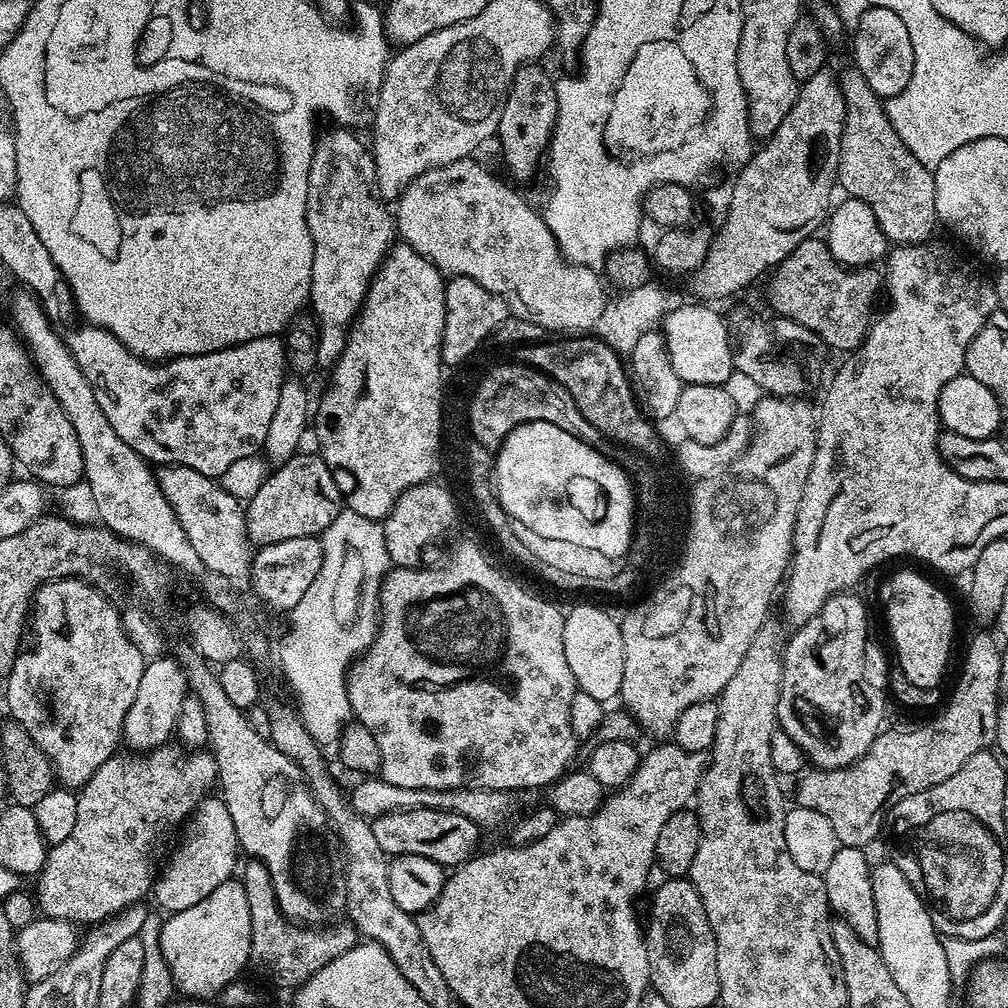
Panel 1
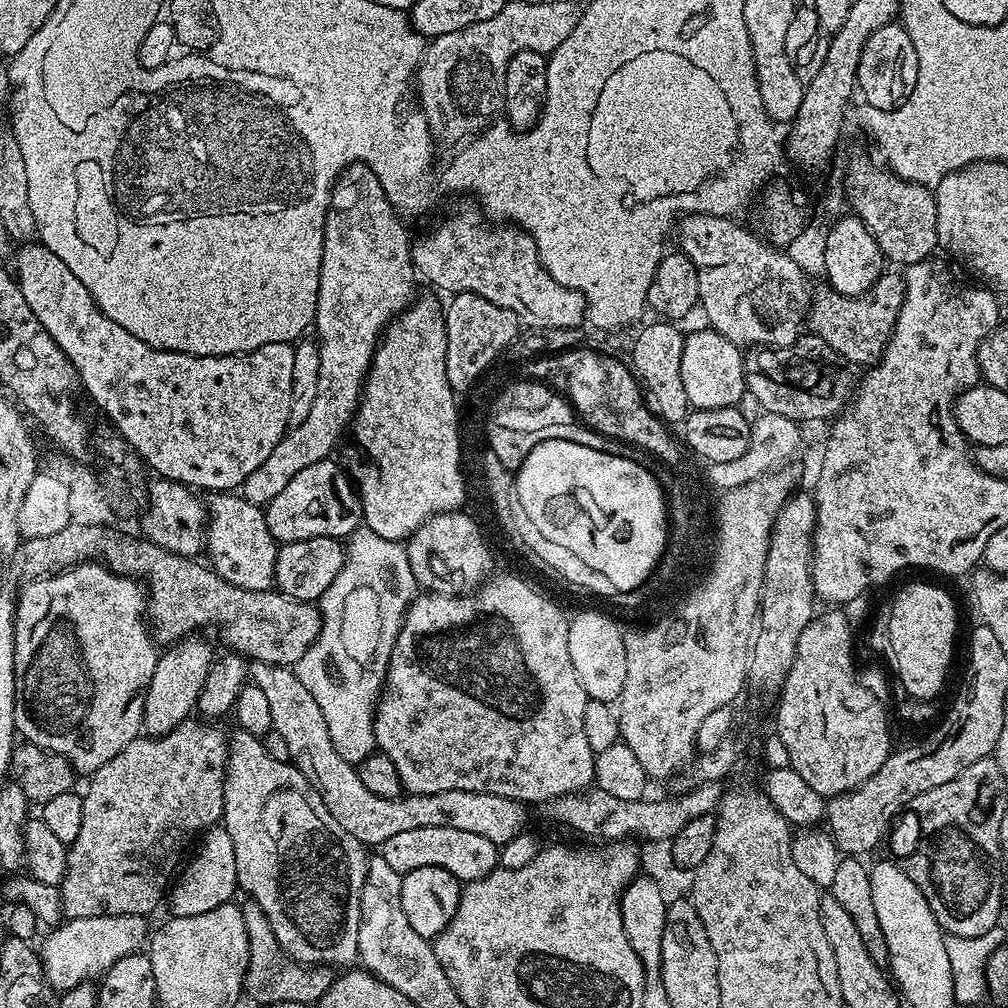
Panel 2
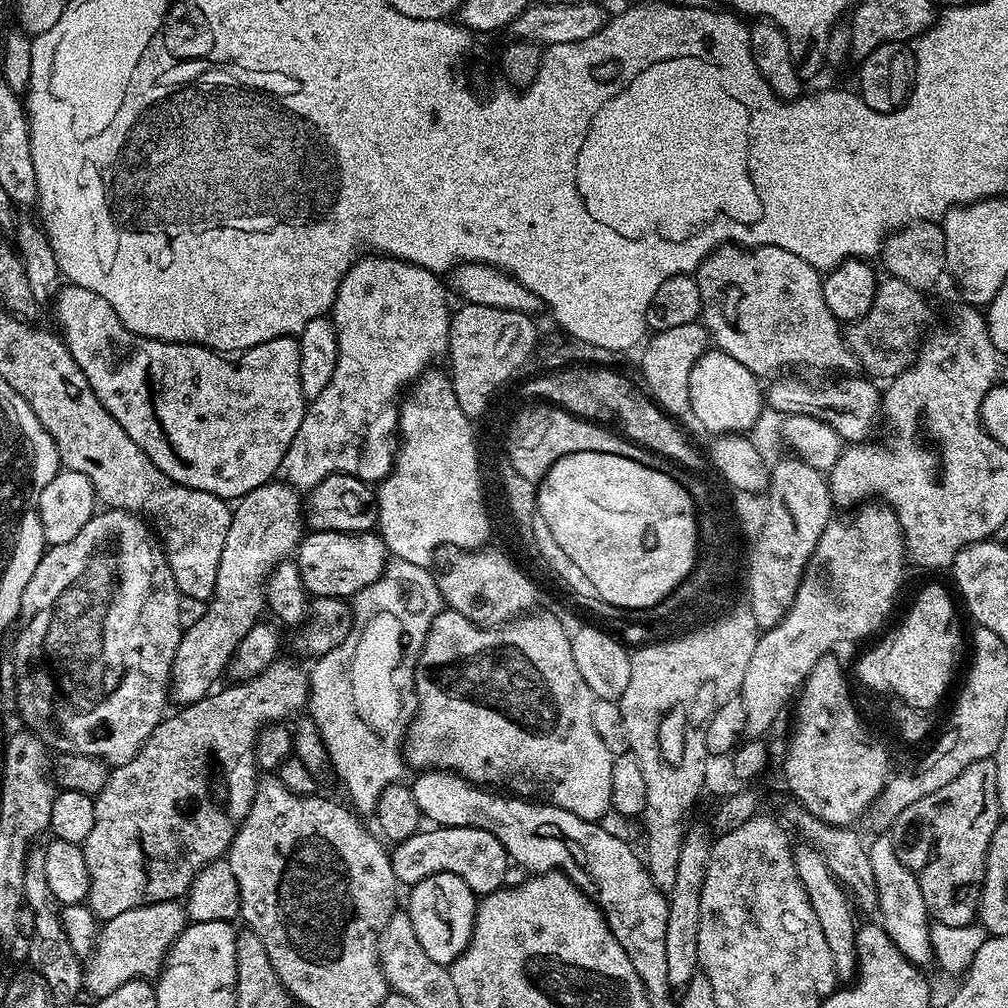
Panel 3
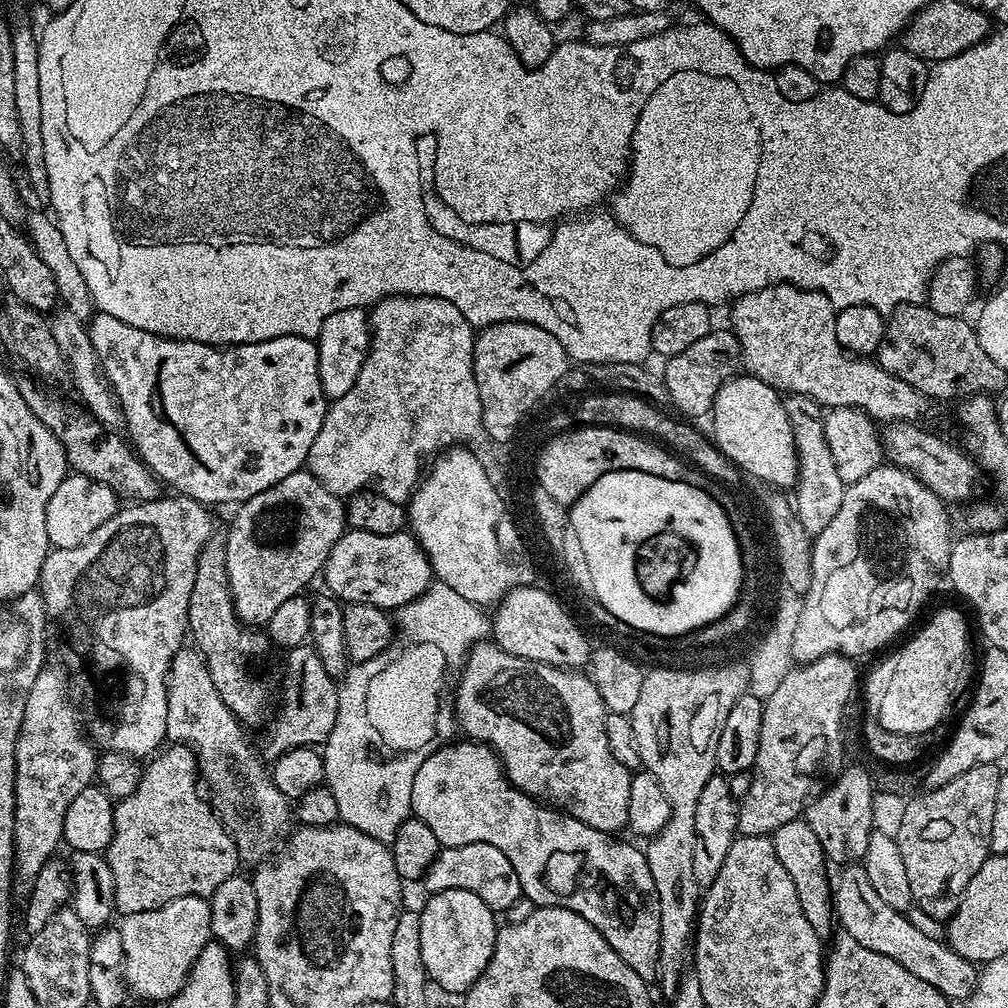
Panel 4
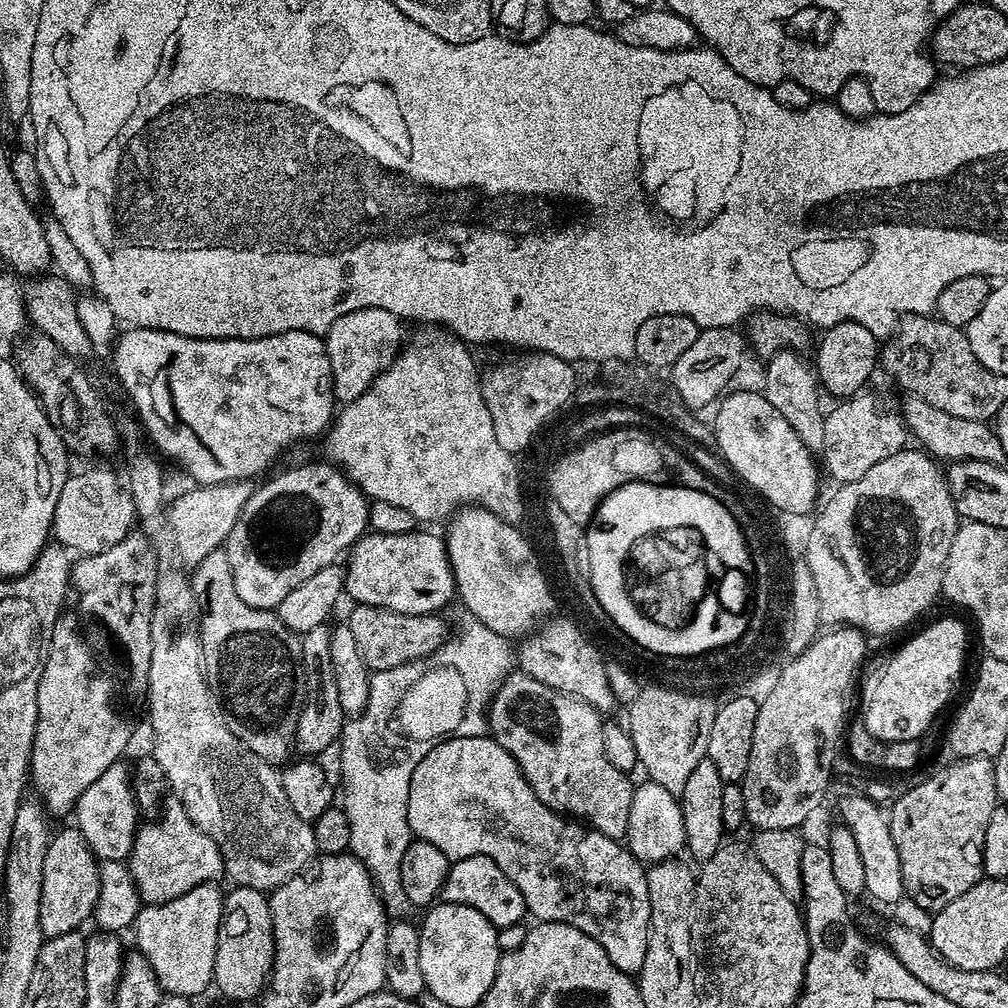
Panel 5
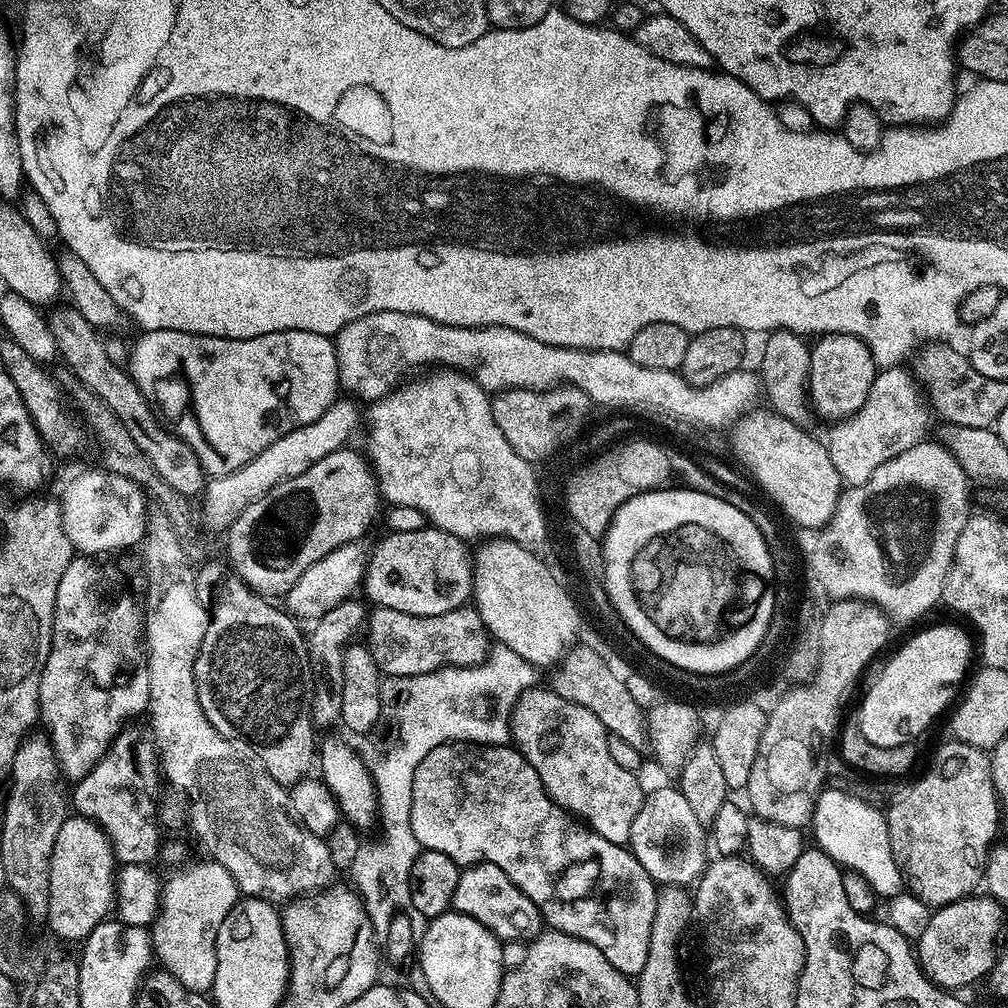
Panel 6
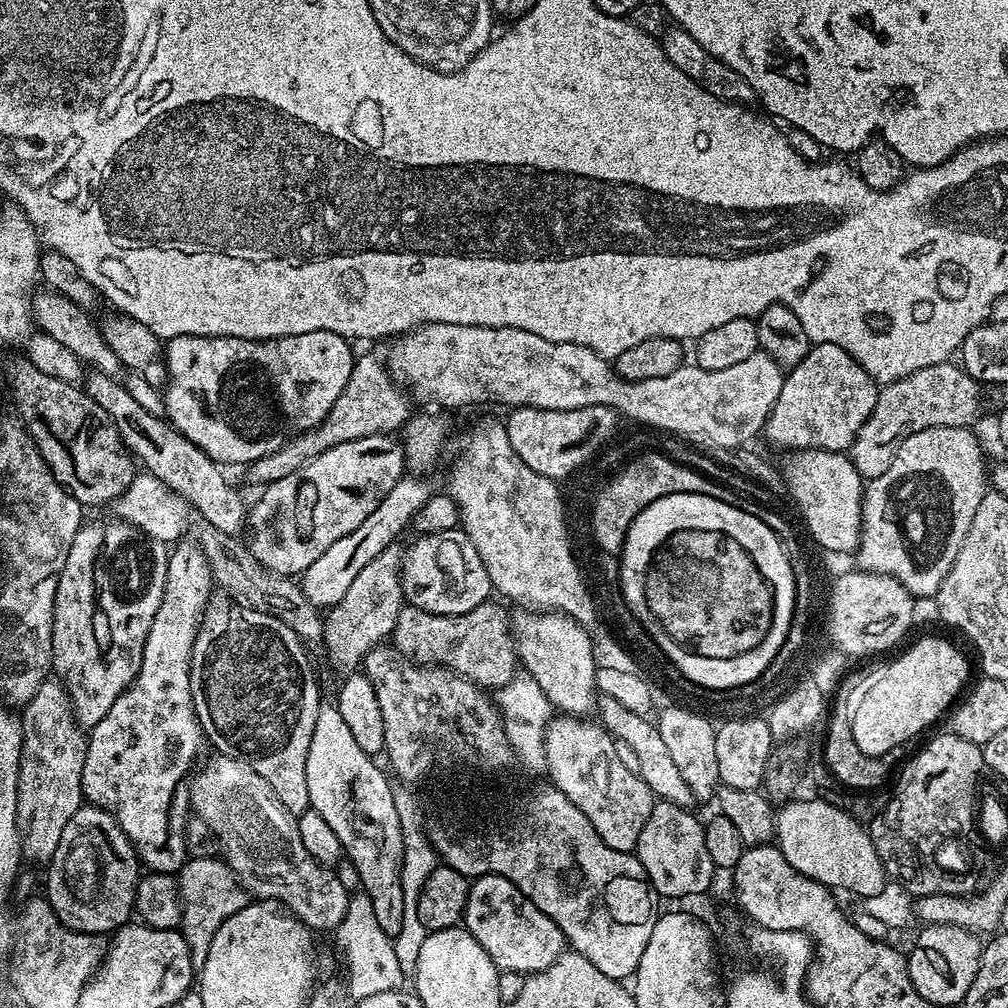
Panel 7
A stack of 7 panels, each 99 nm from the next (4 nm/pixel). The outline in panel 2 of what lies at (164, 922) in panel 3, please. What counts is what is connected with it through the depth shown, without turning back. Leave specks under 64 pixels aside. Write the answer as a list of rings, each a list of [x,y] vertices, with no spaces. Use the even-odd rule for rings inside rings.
[[[91,916],[68,918],[53,927],[38,951],[44,979],[49,989],[57,988],[63,994],[74,986],[92,978],[97,973],[108,971],[118,958],[126,958],[132,952],[141,951],[150,936],[149,921],[142,916]]]

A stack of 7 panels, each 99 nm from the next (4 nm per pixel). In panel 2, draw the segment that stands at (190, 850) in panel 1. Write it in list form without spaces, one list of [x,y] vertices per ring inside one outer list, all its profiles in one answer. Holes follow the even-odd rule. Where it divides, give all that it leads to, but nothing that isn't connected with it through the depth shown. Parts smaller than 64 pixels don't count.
[[[213,826],[203,833],[204,845],[196,852],[189,863],[185,863],[181,874],[173,883],[168,894],[172,916],[193,917],[195,914],[209,912],[218,905],[229,903],[238,890],[237,859],[234,858],[234,842],[227,829]]]

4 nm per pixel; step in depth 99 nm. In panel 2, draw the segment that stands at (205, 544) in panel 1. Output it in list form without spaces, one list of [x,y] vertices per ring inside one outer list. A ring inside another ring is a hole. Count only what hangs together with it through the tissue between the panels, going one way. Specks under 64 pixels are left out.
[[[216,490],[206,500],[207,507],[207,537],[206,555],[208,554],[210,567],[217,576],[221,576],[228,584],[233,584],[246,590],[269,590],[276,583],[276,553],[278,542],[270,534],[266,526],[264,508],[258,504],[251,504],[243,495],[233,494],[228,490]]]

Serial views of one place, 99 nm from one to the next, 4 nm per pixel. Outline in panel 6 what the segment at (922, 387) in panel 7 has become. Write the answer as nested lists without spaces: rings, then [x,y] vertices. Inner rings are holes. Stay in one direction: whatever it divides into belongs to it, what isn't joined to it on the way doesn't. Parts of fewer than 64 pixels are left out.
[[[904,366],[895,369],[896,376],[887,376],[884,372],[887,371],[877,371],[866,402],[843,420],[835,421],[826,435],[830,462],[834,462],[834,470],[838,470],[841,481],[848,486],[862,486],[882,462],[898,458],[898,454],[927,437],[924,435],[928,432],[930,404],[915,375]]]

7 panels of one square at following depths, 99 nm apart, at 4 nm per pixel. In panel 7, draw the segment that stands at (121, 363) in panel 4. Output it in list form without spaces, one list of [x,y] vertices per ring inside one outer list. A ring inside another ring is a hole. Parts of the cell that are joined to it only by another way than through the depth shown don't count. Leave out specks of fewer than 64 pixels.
[[[314,330],[306,334],[294,334],[293,336],[275,336],[272,340],[247,340],[244,336],[174,336],[167,341],[163,349],[165,365],[168,368],[168,381],[163,389],[162,397],[167,412],[166,420],[173,428],[176,428],[194,446],[215,460],[221,466],[228,464],[241,464],[247,466],[253,464],[258,458],[266,454],[274,454],[293,436],[301,436],[306,430],[316,428],[330,414],[334,402],[338,402],[338,396],[342,390],[346,390],[346,382],[350,382],[350,374],[354,363],[353,345],[347,339],[330,330]]]

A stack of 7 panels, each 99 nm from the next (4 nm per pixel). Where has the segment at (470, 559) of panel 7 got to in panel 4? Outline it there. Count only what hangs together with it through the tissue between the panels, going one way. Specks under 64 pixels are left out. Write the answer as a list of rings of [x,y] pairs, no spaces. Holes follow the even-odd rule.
[[[348,530],[338,538],[338,542],[332,545],[328,552],[328,559],[322,569],[322,580],[329,593],[335,599],[343,601],[345,596],[360,596],[376,576],[384,576],[388,568],[408,568],[408,572],[416,572],[416,584],[428,591],[433,583],[434,575],[429,558],[418,547],[417,541],[413,540],[376,540],[376,532],[367,530]]]

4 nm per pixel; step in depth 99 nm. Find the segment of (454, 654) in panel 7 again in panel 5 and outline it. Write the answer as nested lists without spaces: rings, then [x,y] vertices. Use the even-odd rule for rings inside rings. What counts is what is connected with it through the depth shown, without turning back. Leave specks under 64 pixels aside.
[[[369,604],[355,605],[353,609],[350,616],[347,616],[346,623],[353,631],[354,642],[357,643],[359,653],[362,654],[369,671],[377,673],[395,671],[404,663],[407,665],[427,659],[443,647],[446,624],[441,615],[435,613],[408,615],[402,614],[401,611],[392,611],[388,607]]]

